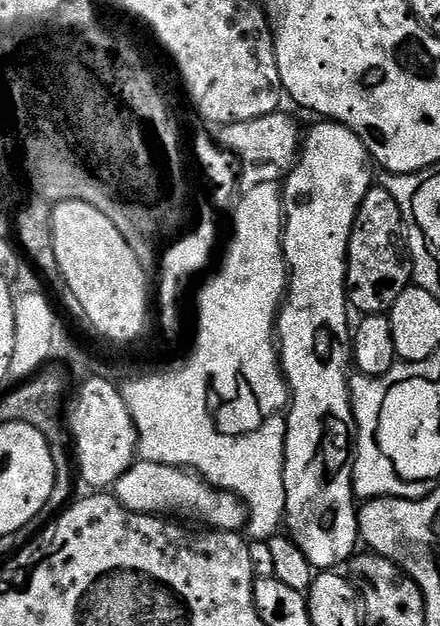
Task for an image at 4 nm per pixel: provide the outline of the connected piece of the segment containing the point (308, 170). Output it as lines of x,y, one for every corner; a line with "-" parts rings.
317,121
317,126
312,131
305,133
298,155
298,161
282,182
282,201
284,204
284,260
288,263
288,288
286,297
281,305
280,313
276,315
276,338
278,339
278,353
280,365
284,372
284,379
288,381
290,391
290,405
288,407
288,427
284,437
284,487
286,488
286,500
282,507
284,518
288,521
287,533
292,541
302,548
302,556
310,560
313,571
332,572
340,565
347,563
357,553
358,539
360,537
360,525
356,519
358,513
358,499
355,490
352,489
352,476
354,473
354,430
352,417
352,387
350,385
350,371
353,369
352,360
352,335
353,327
348,326
348,245
354,228
354,220
366,192
374,185
372,179
373,167
370,165
370,155
364,146
364,141
350,128
346,128
341,122

